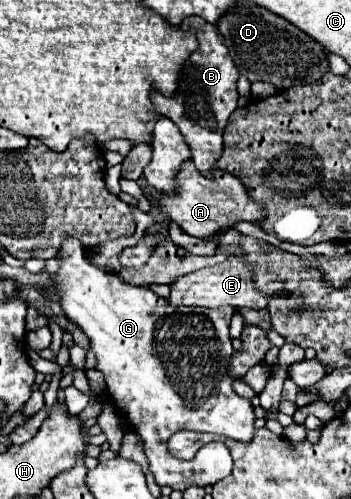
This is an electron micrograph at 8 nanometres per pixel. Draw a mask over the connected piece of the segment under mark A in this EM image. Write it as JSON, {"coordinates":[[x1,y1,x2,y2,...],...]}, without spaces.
{"coordinates":[[185,162,177,176,179,192,157,196,155,204,165,214,169,214,169,218,177,222,187,234,195,238,215,238,239,222,257,222,261,220,261,216,265,216,265,212,261,212,261,208,257,208,257,204,249,200,249,194,245,192,237,176,223,172,223,170,215,170,213,176,215,178,205,178,193,166,193,162]]}

